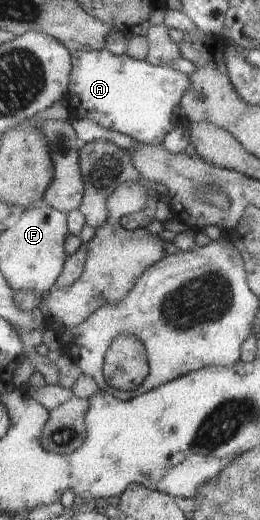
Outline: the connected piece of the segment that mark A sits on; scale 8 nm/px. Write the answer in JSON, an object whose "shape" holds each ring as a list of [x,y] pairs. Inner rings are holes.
{"shape":[[[107,48],[72,52],[71,82],[66,99],[70,118],[89,119],[153,146],[163,145],[169,132],[175,130],[175,108],[191,88],[189,74],[167,65],[153,66],[129,55],[114,55]]]}

